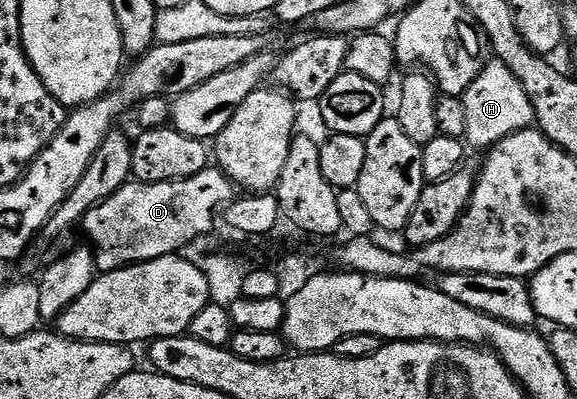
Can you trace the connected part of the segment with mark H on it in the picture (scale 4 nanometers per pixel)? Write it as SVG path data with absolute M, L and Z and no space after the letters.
M487 61L461 99L468 120L464 139L467 147L475 146L476 149L486 152L508 136L531 129L535 125L534 109L528 100L528 92L524 92L520 80L512 76L512 72L503 62Z

